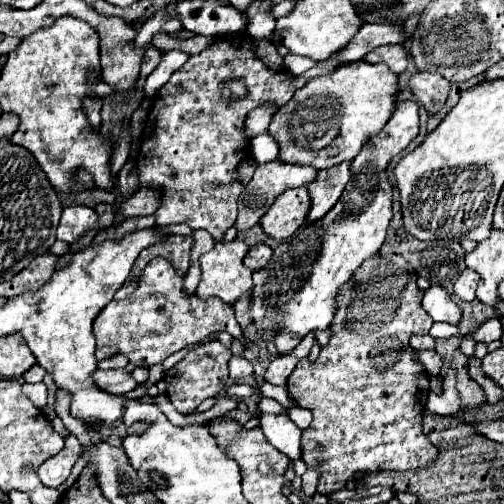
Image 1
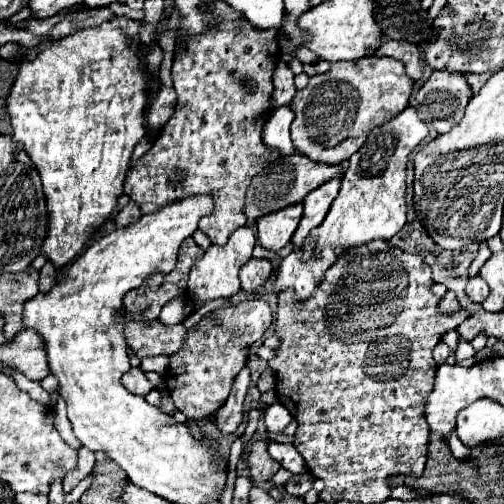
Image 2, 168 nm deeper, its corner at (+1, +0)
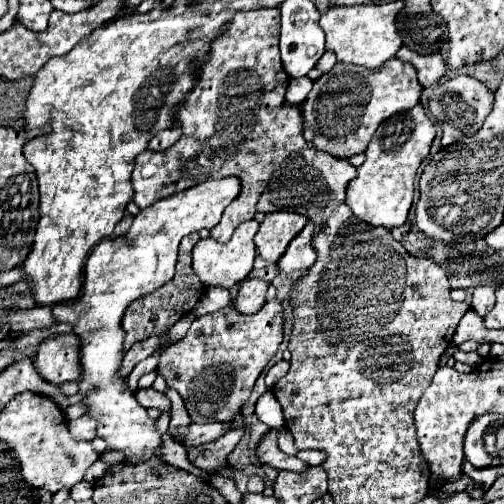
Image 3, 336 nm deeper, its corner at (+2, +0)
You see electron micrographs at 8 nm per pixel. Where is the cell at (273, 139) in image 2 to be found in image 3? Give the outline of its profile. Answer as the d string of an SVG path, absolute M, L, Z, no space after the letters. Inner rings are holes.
M298 78L298 80L290 80L288 90L286 90L286 104L288 106L300 106L300 102L306 100L308 92L312 90L312 80Z

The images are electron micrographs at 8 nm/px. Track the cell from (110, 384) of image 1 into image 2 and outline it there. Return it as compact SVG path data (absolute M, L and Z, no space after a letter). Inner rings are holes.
M131 368L131 370L123 376L121 382L123 382L123 386L125 386L131 394L137 394L137 396L143 396L143 398L153 390L151 382L145 378L143 370L139 370L139 368Z

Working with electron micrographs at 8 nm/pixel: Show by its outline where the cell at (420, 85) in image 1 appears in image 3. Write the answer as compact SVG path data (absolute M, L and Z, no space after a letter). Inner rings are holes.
M454 76L444 82L438 82L432 88L428 110L434 116L434 120L442 126L442 146L450 146L456 138L470 136L482 126L484 118L492 110L492 92L472 76Z

